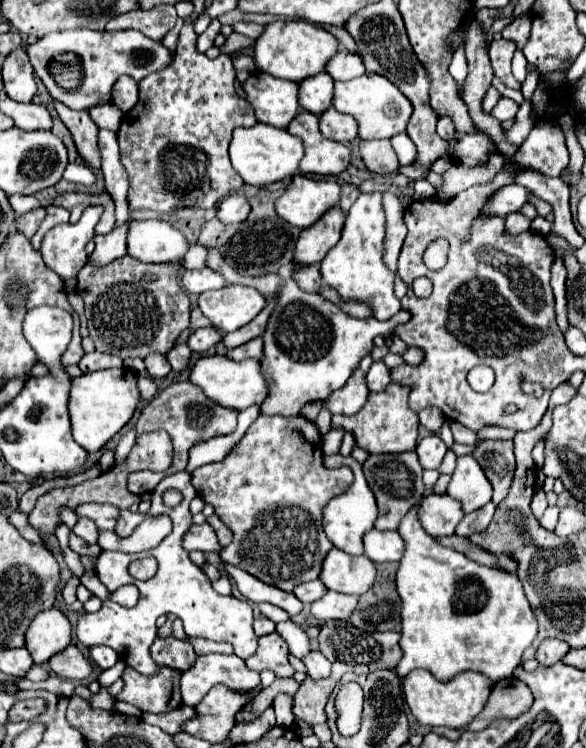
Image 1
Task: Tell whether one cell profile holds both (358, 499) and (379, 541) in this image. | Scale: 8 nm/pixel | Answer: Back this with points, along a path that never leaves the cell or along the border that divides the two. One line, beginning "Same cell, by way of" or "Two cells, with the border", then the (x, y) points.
Two cells, with the border (364, 555), (363, 536), (367, 532), (369, 532), (369, 530), (372, 530), (374, 527)

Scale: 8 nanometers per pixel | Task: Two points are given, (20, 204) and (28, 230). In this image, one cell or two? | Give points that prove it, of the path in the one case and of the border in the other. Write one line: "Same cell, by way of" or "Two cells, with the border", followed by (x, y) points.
Two cells, with the border (15, 222), (19, 221), (21, 219), (21, 216), (24, 216), (27, 212), (30, 212), (31, 210), (34, 210), (35, 208), (42, 206)

